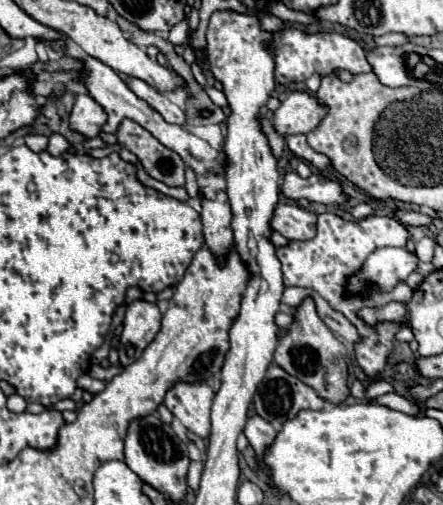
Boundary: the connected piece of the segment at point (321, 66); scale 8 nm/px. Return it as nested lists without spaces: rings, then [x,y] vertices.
[[[286,28],[284,32],[276,32],[272,36],[270,44],[274,44],[276,82],[282,86],[288,86],[292,82],[306,82],[314,74],[318,74],[322,78],[334,76],[336,70],[348,70],[352,74],[372,72],[372,66],[368,66],[366,50],[358,42],[354,42],[342,34],[334,34],[334,32],[308,34],[300,28]]]

